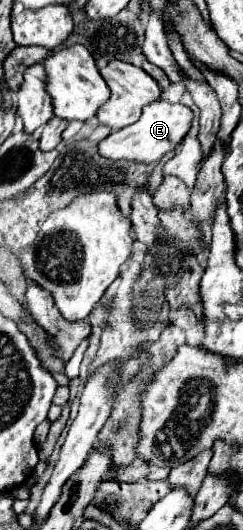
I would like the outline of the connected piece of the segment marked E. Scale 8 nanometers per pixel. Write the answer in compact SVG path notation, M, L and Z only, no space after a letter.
M167 100L151 102L149 106L143 108L143 114L135 124L125 126L119 132L111 132L105 140L101 140L99 154L111 160L133 160L143 164L159 162L163 154L175 150L183 142L183 138L191 130L191 120L193 120L193 112L185 104L171 104Z

